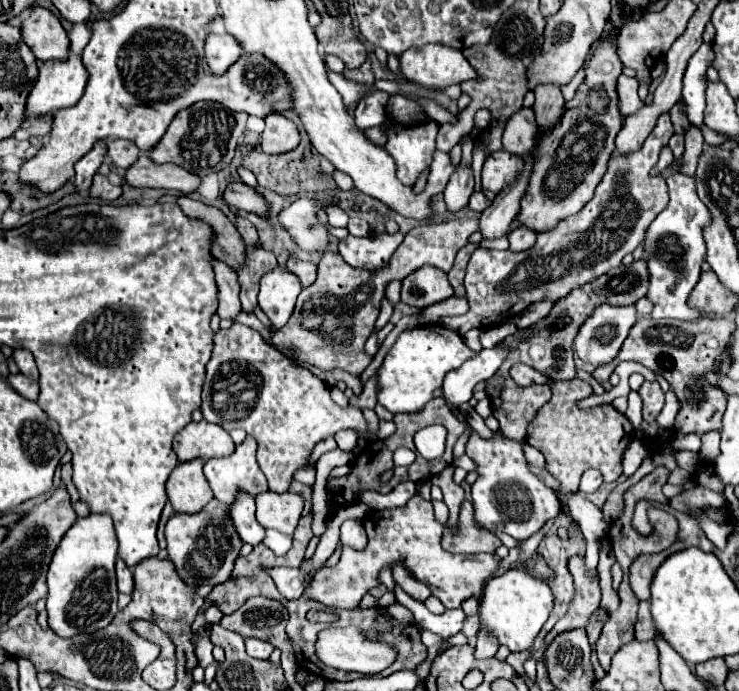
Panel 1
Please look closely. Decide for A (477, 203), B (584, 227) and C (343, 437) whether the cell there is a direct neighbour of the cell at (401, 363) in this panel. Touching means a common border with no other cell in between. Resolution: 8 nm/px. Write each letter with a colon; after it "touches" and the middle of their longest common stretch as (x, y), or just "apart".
A: apart
B: touches (450, 329)
C: apart

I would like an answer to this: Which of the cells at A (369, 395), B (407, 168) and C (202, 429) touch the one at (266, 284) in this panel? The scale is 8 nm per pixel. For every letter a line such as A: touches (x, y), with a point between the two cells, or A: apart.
A: apart
B: apart
C: apart

